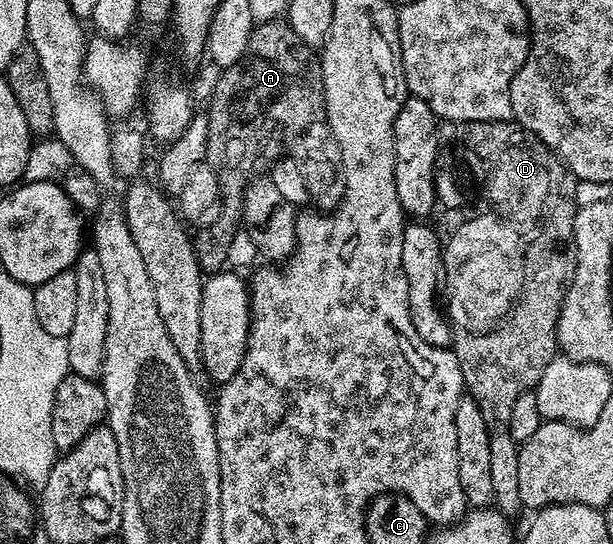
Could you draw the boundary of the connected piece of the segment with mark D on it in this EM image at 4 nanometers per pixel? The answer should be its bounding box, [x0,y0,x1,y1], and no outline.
[437,120,578,425]

